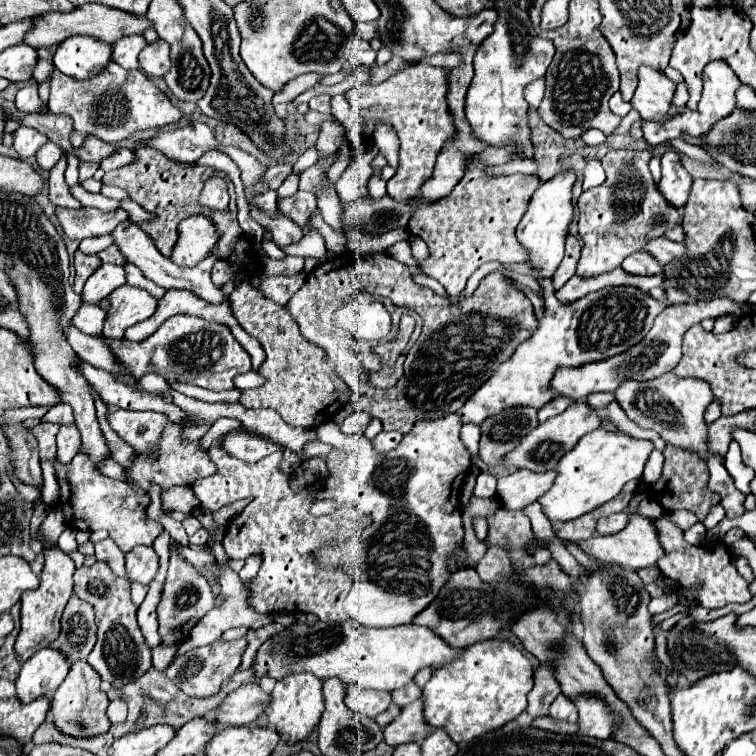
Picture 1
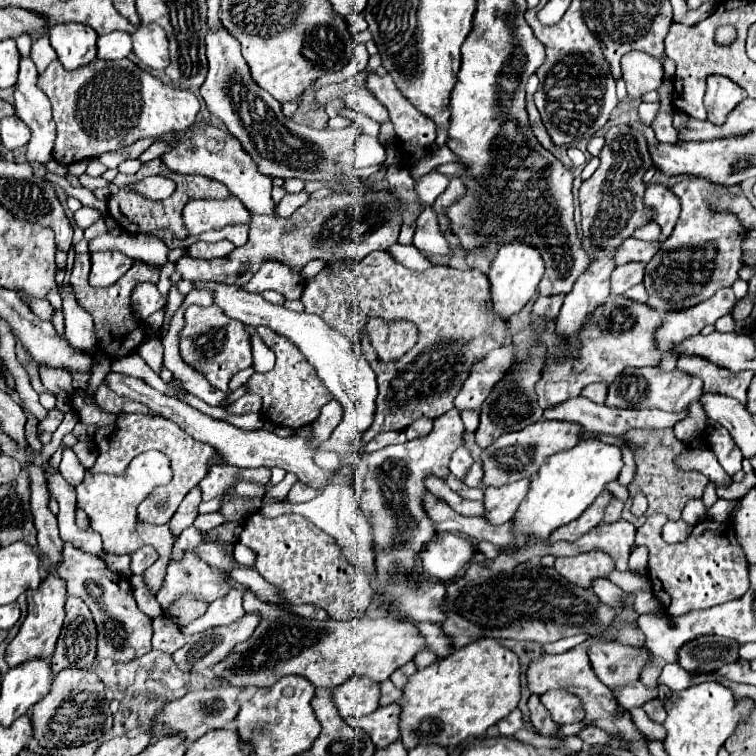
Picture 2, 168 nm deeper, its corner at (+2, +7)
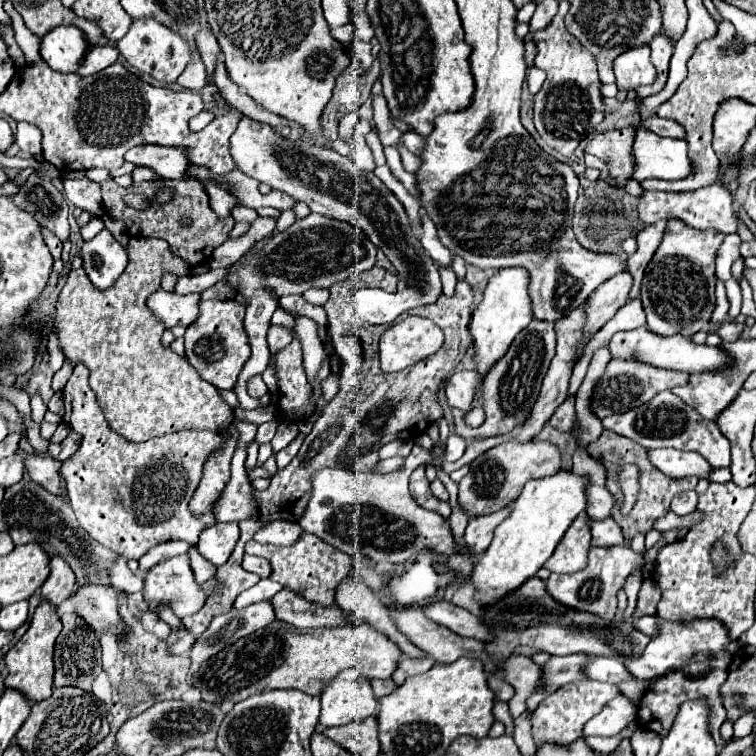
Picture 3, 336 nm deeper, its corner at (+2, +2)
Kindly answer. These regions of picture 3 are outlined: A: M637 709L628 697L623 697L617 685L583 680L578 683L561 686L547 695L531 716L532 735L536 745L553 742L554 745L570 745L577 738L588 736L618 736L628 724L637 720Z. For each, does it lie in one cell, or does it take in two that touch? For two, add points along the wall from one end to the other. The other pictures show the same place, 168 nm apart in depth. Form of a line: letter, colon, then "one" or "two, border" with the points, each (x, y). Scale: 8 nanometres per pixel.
A: two, border (622, 697), (614, 697), (594, 715), (582, 727), (583, 736)

